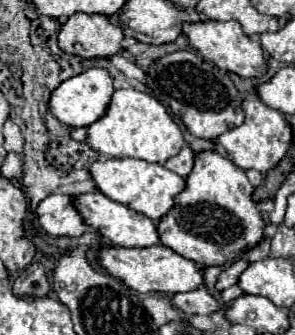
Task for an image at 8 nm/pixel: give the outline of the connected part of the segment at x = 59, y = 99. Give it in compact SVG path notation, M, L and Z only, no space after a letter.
M89 68L87 72L73 76L59 84L57 90L53 90L51 100L49 100L49 110L51 114L61 120L67 126L79 128L79 126L91 126L103 112L107 112L107 104L111 102L111 92L115 92L113 86L113 76L105 68Z

